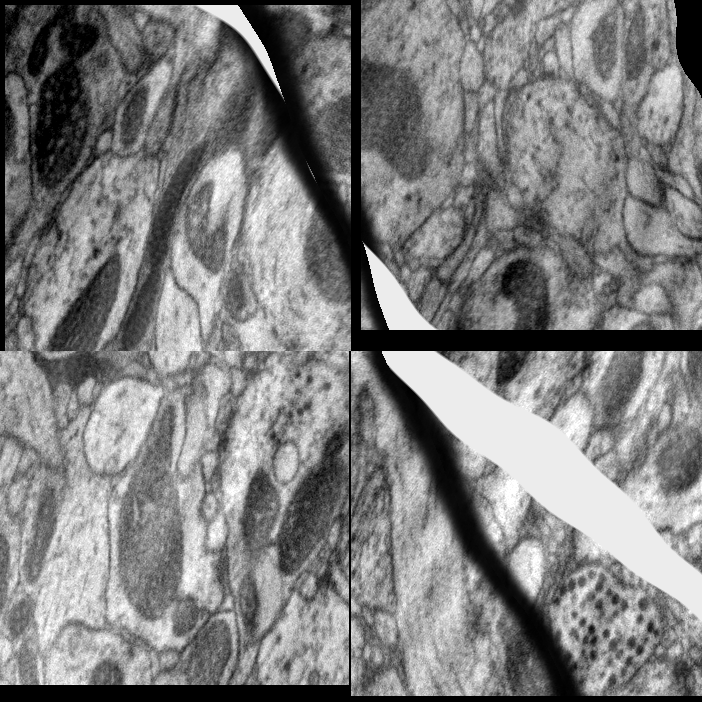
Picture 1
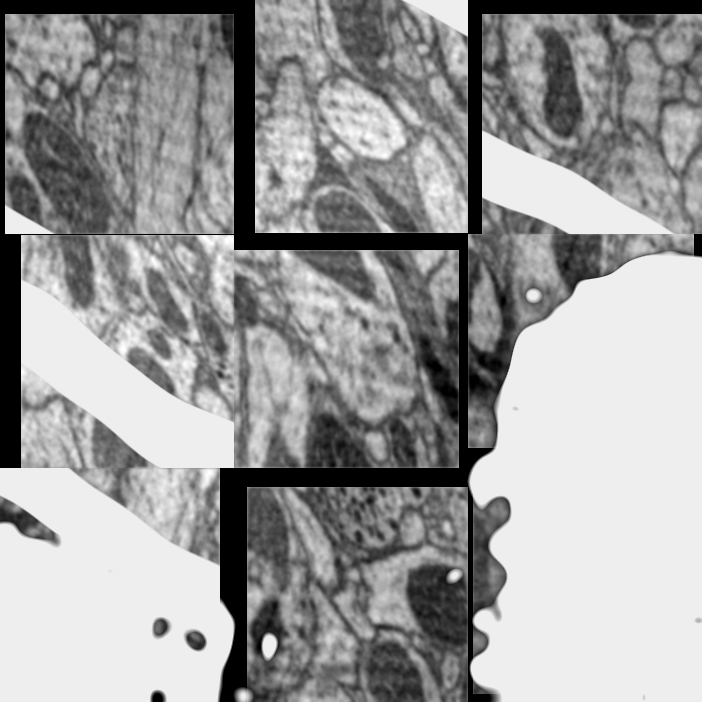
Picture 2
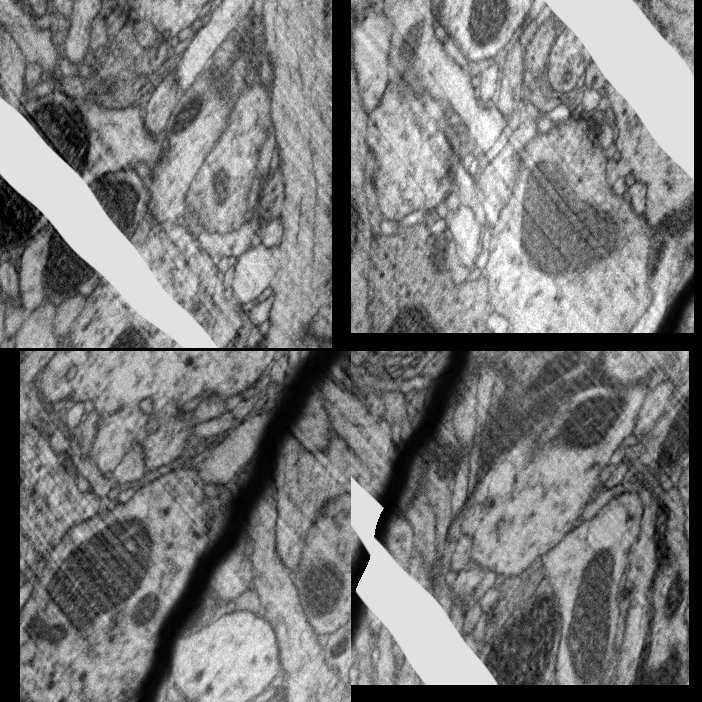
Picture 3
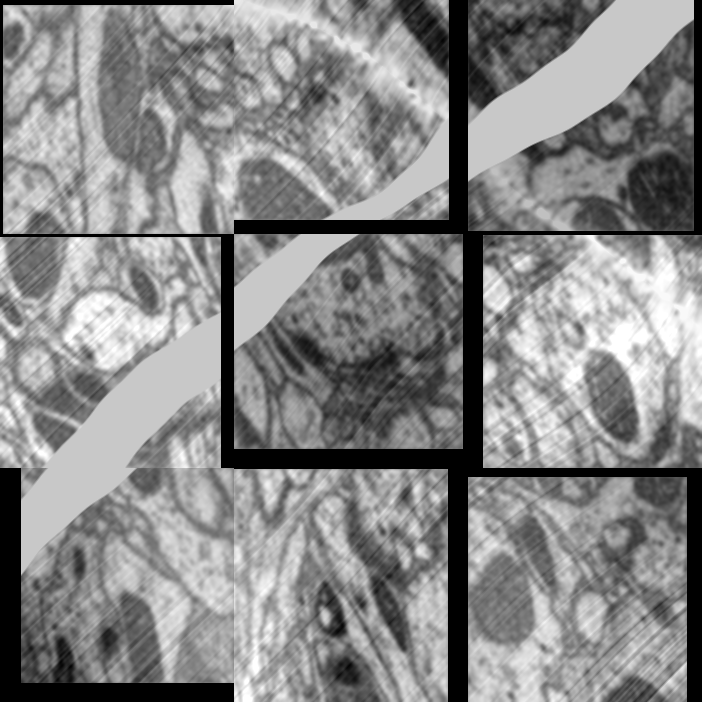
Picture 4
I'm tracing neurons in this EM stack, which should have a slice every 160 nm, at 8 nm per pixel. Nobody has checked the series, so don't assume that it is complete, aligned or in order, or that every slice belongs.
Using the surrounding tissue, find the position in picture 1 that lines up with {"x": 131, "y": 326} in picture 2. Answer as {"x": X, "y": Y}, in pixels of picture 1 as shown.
{"x": 164, "y": 632}

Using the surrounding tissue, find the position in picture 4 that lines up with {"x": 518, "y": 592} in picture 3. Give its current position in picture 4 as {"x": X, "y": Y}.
{"x": 203, "y": 631}

